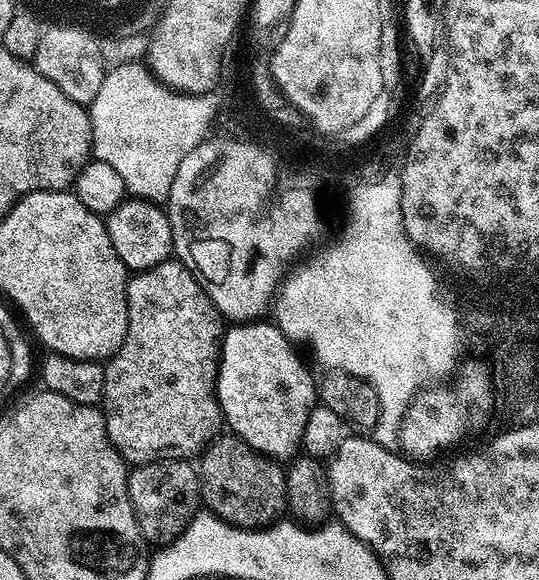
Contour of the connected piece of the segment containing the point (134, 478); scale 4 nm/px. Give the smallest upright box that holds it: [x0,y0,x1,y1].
[128,459,202,547]

